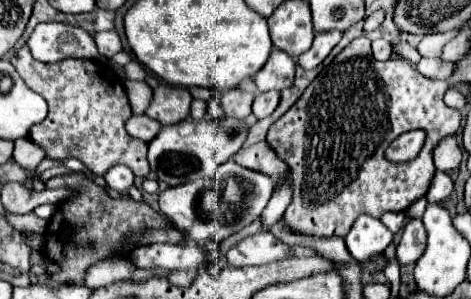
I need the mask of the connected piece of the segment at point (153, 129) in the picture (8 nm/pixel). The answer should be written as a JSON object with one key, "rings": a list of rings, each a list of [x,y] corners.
{"rings":[[[142,114],[142,116],[132,116],[126,122],[126,130],[132,138],[138,138],[142,142],[150,142],[160,132],[160,124],[152,118],[148,118],[146,114]]]}

